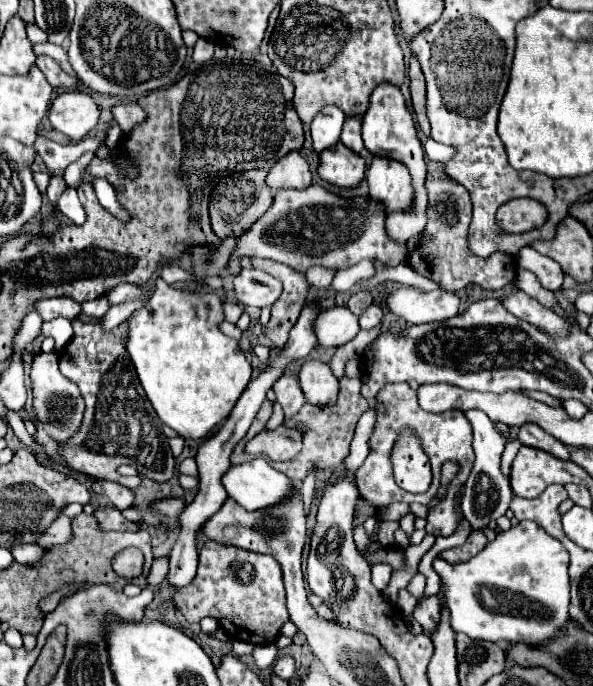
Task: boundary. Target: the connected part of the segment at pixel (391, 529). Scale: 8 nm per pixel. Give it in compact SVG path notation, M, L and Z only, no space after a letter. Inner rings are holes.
M380 522L380 526L378 526L378 534L376 534L376 538L378 538L378 542L382 544L382 546L392 546L394 544L394 532L396 532L396 528L398 528L400 524L396 524L396 522Z

